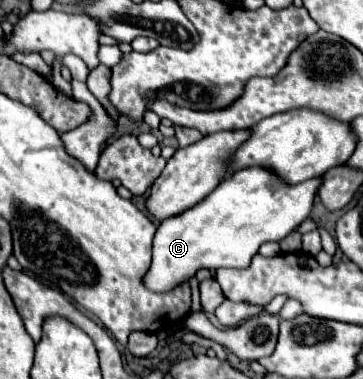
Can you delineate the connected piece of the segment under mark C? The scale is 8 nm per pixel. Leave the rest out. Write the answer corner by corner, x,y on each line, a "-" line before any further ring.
265,168
233,172
199,204
161,222
153,238
153,264
145,286
167,292
195,276
199,268
247,268
261,244
283,240
309,218
319,186
321,176
291,186

